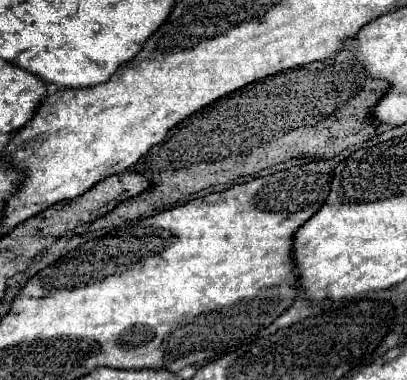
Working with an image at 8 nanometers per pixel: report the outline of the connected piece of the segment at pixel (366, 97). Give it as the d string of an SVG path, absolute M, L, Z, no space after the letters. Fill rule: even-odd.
M340 53L334 59L322 61L322 63L310 63L304 67L288 69L284 73L278 73L274 77L266 77L262 81L256 81L238 93L232 93L230 97L218 99L214 105L206 107L204 111L194 113L184 121L184 125L178 125L170 131L168 139L160 145L154 145L146 157L142 157L134 171L142 173L150 181L154 181L156 187L148 189L146 193L128 199L120 203L114 211L104 215L102 219L94 221L90 229L102 229L110 225L120 225L126 221L136 221L144 217L152 217L164 209L170 209L174 205L186 203L194 197L200 197L204 193L210 193L214 189L228 187L240 177L256 175L262 169L268 169L276 163L310 157L310 159L332 159L340 155L344 149L352 145L364 145L372 137L378 135L378 127L372 123L372 107L384 97L384 91L388 91L390 83L386 79L374 79L368 77L364 67L352 59L350 53Z

